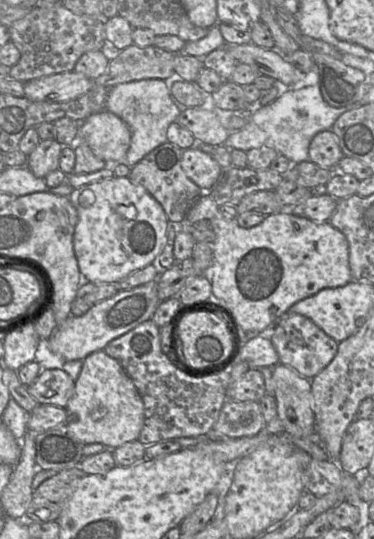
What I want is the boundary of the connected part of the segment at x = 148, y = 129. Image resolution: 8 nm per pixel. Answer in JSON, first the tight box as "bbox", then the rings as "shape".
{"bbox":[104,79,181,167],"shape":[[[143,79],[117,84],[109,90],[104,110],[120,117],[130,128],[131,142],[125,157],[129,167],[136,165],[156,147],[168,142],[168,127],[177,121],[181,113],[181,107],[176,104],[162,79]]]}

